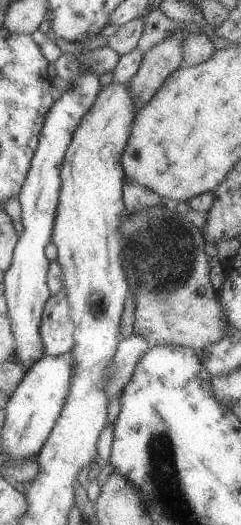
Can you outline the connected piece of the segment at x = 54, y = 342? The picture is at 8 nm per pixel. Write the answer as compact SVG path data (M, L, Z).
M63 286L44 302L39 323L39 336L45 355L57 356L70 351L74 345L74 324L70 319Z

